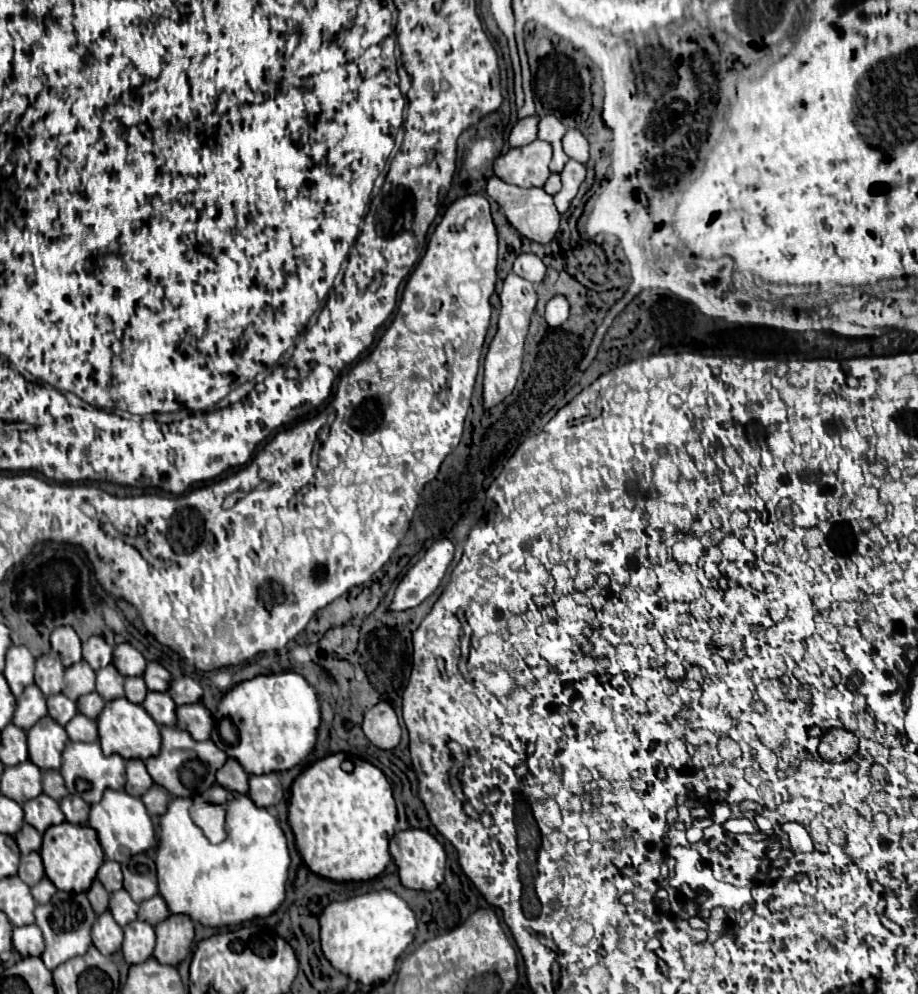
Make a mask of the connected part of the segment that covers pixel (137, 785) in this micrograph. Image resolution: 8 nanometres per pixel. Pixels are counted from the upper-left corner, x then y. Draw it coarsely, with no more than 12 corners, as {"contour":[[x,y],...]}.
{"contour":[[126,760],[126,792],[142,796],[154,780],[142,760]]}

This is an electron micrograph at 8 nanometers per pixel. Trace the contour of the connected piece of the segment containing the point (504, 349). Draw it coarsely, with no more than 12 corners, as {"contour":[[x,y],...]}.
{"contour":[[510,272],[484,358],[484,410],[512,394],[536,308],[534,284]]}

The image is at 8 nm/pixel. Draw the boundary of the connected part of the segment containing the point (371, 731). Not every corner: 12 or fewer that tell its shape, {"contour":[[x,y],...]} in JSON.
{"contour":[[388,702],[364,714],[362,732],[382,750],[396,748],[402,736]]}

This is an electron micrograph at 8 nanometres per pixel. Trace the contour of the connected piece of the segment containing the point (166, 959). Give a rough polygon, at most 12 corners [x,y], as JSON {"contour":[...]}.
{"contour":[[172,914],[156,926],[154,958],[178,966],[190,952],[194,924]]}

